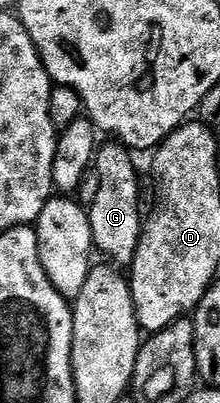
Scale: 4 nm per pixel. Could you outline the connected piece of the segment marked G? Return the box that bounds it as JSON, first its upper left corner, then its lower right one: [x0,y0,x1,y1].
[88,140,143,263]

